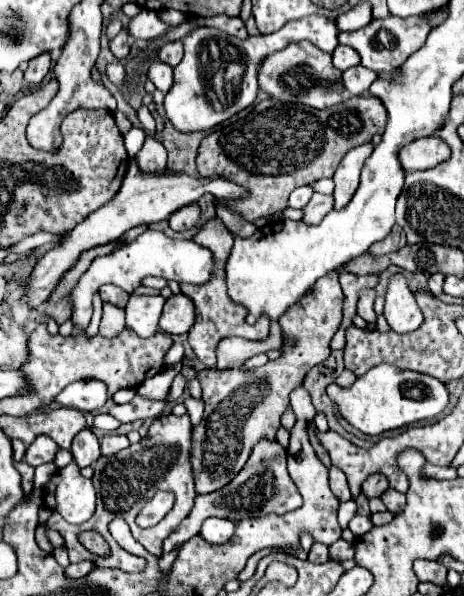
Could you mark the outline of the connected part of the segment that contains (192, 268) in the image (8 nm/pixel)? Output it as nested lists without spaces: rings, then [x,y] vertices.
[[[146,229],[132,243],[112,251],[110,255],[96,257],[92,261],[90,269],[80,277],[76,287],[70,291],[70,301],[72,301],[72,317],[70,319],[74,323],[74,331],[84,331],[90,325],[92,297],[106,283],[112,283],[112,285],[124,287],[124,289],[128,287],[128,293],[132,293],[136,287],[140,287],[142,279],[146,279],[150,275],[172,279],[178,283],[204,285],[214,277],[214,267],[216,267],[216,259],[208,247],[194,243],[192,239],[170,239],[162,231]]]

